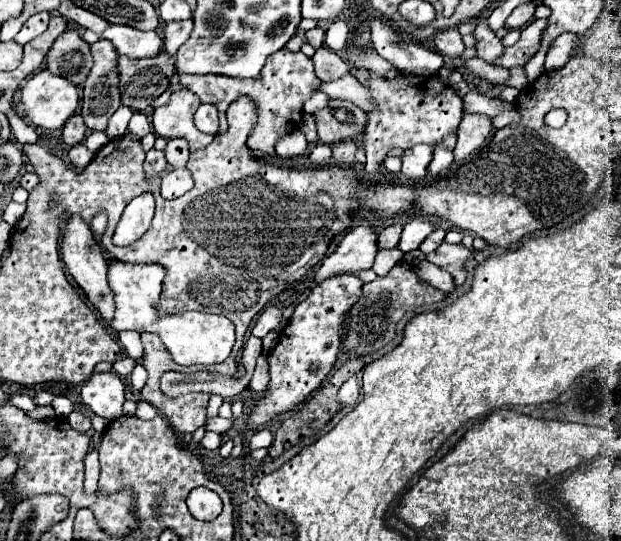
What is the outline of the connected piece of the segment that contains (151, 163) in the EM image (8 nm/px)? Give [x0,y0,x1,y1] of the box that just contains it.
[145,149,167,177]

